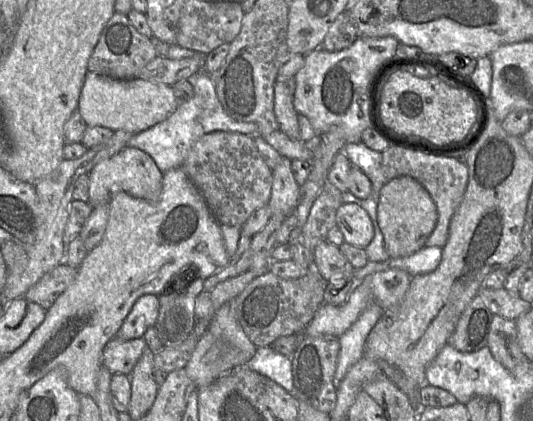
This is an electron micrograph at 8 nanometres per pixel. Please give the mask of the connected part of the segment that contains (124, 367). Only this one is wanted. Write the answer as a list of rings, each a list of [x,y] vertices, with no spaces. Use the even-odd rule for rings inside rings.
[[[114,337],[103,349],[101,364],[112,374],[130,375],[147,347],[143,337],[132,340],[120,340]]]

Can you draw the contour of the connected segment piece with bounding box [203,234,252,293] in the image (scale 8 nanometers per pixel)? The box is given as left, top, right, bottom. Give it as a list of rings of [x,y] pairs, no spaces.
[[[241,234],[237,250],[228,264],[204,281],[203,291],[211,293],[216,285],[249,270],[251,265],[252,238]]]

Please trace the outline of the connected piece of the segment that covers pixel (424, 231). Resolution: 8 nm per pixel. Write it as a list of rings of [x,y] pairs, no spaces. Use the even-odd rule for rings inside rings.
[[[410,176],[396,177],[383,185],[377,207],[378,226],[391,259],[414,254],[425,246],[437,223],[436,205],[428,191]]]

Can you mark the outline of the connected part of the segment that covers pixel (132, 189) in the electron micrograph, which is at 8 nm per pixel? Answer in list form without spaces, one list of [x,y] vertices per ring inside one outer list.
[[[126,146],[114,156],[96,164],[89,175],[88,203],[95,207],[99,204],[109,203],[118,192],[125,192],[135,198],[148,202],[157,202],[162,191],[163,173],[154,160],[145,152]]]

